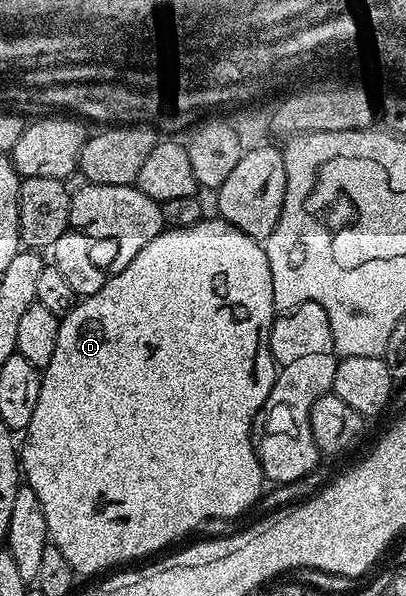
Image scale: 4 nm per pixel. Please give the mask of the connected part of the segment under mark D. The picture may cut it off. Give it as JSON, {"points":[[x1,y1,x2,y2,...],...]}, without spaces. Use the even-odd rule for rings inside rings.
{"points":[[206,216,206,217,203,217,203,219,202,219,202,221,201,221,201,222,197,222,197,223,196,223,196,224,192,224,192,225,191,225,191,226,189,226,189,227,188,227,188,228,166,228,166,229,163,229,163,231,162,231,162,233,160,233,160,234,157,234,157,235,156,235,156,237,154,237,154,238,153,238,153,239,152,239,152,240,148,240,148,244,144,244,144,248,140,248,140,252,136,252,136,256,132,256,132,264,128,264,128,265,127,265,127,266,126,266,126,267,124,267,124,268,123,268,123,269,122,269,122,270,114,270,114,271,113,271,113,273,111,273,111,274,110,274,110,275,109,275,109,277,107,277,107,280,106,280,106,283,105,283,105,284,104,284,104,288,100,288,100,292,92,292,92,296,88,296,88,297,87,297,87,298,84,298,84,299,81,299,81,300,78,300,78,301,75,301,75,303,74,303,74,306,73,306,73,308,71,308,71,310,69,310,69,312,67,312,67,313,66,313,66,315,64,315,64,316,63,316,63,318,62,318,62,319,61,319,61,320,60,320,60,321,59,321,59,324,58,324,58,335,57,335,57,336,56,336,56,352,52,352,52,360,51,360,51,361,50,361,50,362,49,362,49,363,48,363,48,365,47,365,47,366,46,366,46,367,45,367,45,368,44,368,44,369,43,369,43,370,42,370,42,371,41,371,41,376,42,376,42,383,41,383,41,384,40,384,40,396,39,396,39,397,38,397,38,399,37,399,37,400,36,400,36,412,32,412,32,420,31,420,31,421,30,421,30,423,28,423,28,425,26,425,26,429,25,429,25,431,24,431,24,437,26,437,26,443,24,443,24,444,23,444,23,446,22,446,22,443,21,443,21,446,20,446,20,470,21,470,21,473,22,473,22,474,23,474,23,475,24,475,24,482,25,482,25,485,28,485,28,486,30,486,30,487,31,487,31,488,32,488,32,492,36,492,36,500,40,500,40,508,44,508,44,520,45,520,45,521,46,521,46,533,47,533,47,535,48,535,48,538,49,538,49,541,50,541,50,542,51,542,51,543,52,543,52,545,54,545,54,546,55,546,55,547,56,547,56,548,60,548,60,552,64,552,64,560,68,560,68,564,72,564,72,568,73,568,73,569,74,569,74,572,75,572,75,575,78,575,78,576,82,576,82,574,98,574,98,573,100,573,100,572,101,572,101,570,106,570,106,569,107,569,107,570,106,570,106,571,109,571,109,570,110,570,110,569,111,569,111,568,118,568,118,567,121,567,121,566,122,566,122,565,123,565,123,564,130,564,130,563,133,563,133,562,130,562,130,561,132,561,132,560,133,560,133,558,146,558,146,557,147,557,147,558,146,558,146,559,149,559,149,558,150,558,150,557,151,557,151,556,154,556,154,555,150,555,150,556,149,556,149,554,154,554,154,553,156,553,156,552,157,552,157,550,162,550,162,549,164,549,164,548,165,548,165,546,166,546,166,545,168,545,168,544,169,544,169,542,174,542,174,541,176,541,176,540,177,540,177,538,182,538,182,537,184,537,184,536,185,536,185,534,186,534,186,533,188,533,188,532,189,532,189,530,194,530,194,529,196,529,196,528,197,528,197,526,198,526,198,525,200,525,200,524,201,524,201,522,206,522,206,521,208,521,208,520,209,520,209,518,238,518,238,517,240,517,240,516,241,516,241,514,242,514,242,513,244,513,244,512,245,512,245,510,246,510,246,509,248,509,248,508,249,508,249,506,250,506,250,505,252,505,252,504,253,504,253,502,254,502,254,501,256,501,256,500,257,500,257,498,258,498,258,497,260,497,260,496,261,496,261,494,262,494,262,482,263,482,263,483,264,483,264,475,263,475,263,472,262,472,262,466,261,466,261,465,260,465,260,463,259,463,259,462,258,462,258,451,257,451,257,449,256,449,256,442,255,442,255,439,254,439,254,438,253,438,253,437,252,437,252,431,253,431,253,430,254,430,254,429,255,429,255,426,256,426,256,419,257,419,257,416,258,416,258,412,259,412,259,410,261,410,261,409,262,409,262,405,264,405,264,404,265,404,265,402,266,402,266,401,267,401,267,400,268,400,268,396,269,396,269,395,270,395,270,393,271,393,271,392,272,392,272,388,273,388,273,387,274,387,274,375,275,375,275,373,276,373,276,359,275,359,275,358,274,358,274,357,272,357,272,355,271,355,271,354,270,354,270,327,271,327,271,326,273,326,273,325,274,325,274,319,275,319,275,317,276,317,276,311,275,311,275,308,274,308,274,297,273,297,273,296,272,296,272,268,268,268,268,256,267,256,267,255,266,255,266,247,265,247,265,245,263,245,263,243,262,243,262,242,261,242,261,241,259,241,259,239,256,239,256,238,253,238,253,237,252,237,252,236,248,236,248,235,247,235,247,234,245,234,245,233,244,233,244,232,240,232,240,228,236,228,236,227,235,227,235,226,233,226,233,225,232,225,232,224,228,224,228,223,227,223,227,222,226,222,226,221,225,221,225,220,223,220,223,218,221,218,221,216,213,216,213,217,214,217,214,218,210,218,210,216]]}

